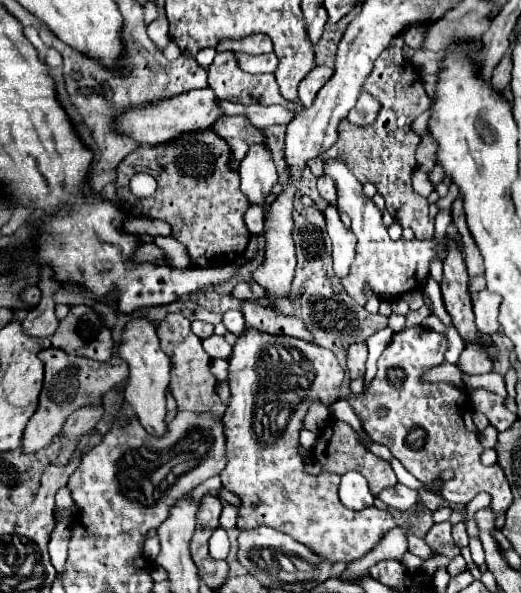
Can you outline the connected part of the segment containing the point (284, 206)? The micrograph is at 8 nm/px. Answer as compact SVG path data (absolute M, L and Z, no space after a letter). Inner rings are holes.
M287 185L283 189L283 193L277 197L277 201L269 207L269 219L265 221L265 263L261 267L257 267L253 271L255 281L273 297L287 297L291 281L293 281L293 273L295 273L295 247L293 247L293 239L291 239L291 209L293 209L293 195L295 195L295 187Z

